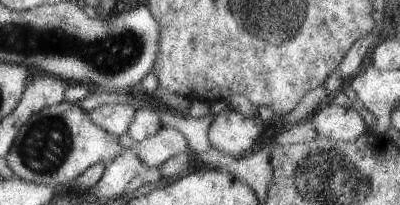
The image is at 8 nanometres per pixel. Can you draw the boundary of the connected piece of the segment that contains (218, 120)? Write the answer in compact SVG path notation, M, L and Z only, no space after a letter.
M228 108L213 117L208 139L212 148L232 157L242 157L251 153L262 132L263 121L259 117L247 118Z

